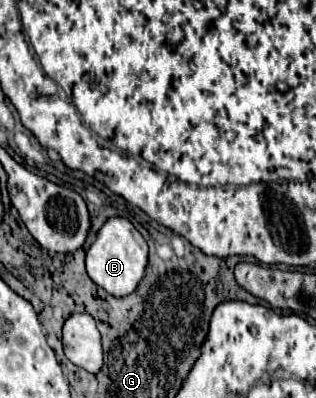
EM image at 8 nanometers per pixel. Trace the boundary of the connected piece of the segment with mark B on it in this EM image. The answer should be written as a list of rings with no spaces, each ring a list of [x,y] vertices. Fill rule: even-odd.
[[[110,218],[98,232],[96,242],[90,246],[86,254],[86,270],[92,282],[104,288],[108,294],[116,298],[124,298],[136,290],[140,278],[144,276],[148,264],[148,244],[144,236],[130,224],[126,218]]]

